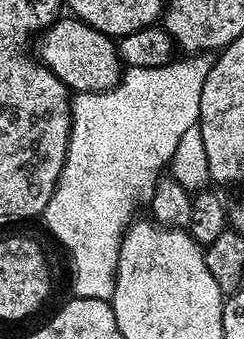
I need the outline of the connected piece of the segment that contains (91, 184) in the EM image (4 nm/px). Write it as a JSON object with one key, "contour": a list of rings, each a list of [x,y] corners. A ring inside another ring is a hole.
{"contour":[[[200,52],[173,59],[156,68],[127,67],[112,89],[79,92],[71,97],[67,156],[55,190],[42,213],[42,221],[70,254],[72,294],[77,299],[86,297],[111,301],[121,242],[135,217],[136,200],[141,196],[144,202],[151,201],[154,186],[171,163],[179,139],[190,126],[199,123],[202,89],[214,60],[212,52]]]}

